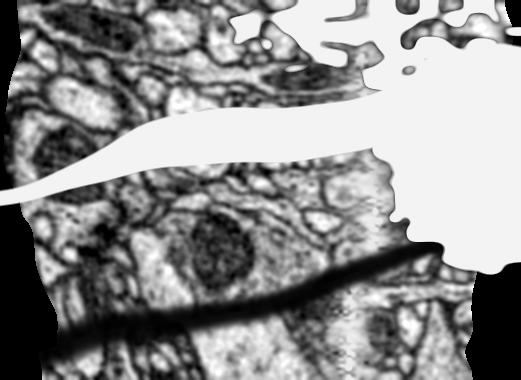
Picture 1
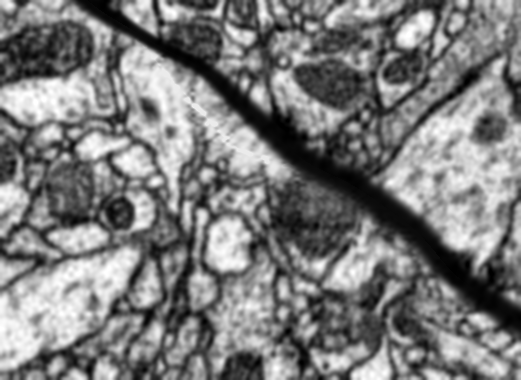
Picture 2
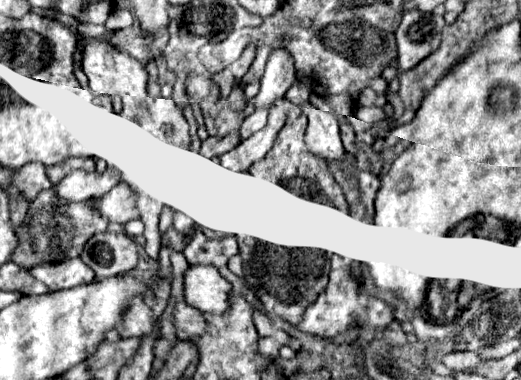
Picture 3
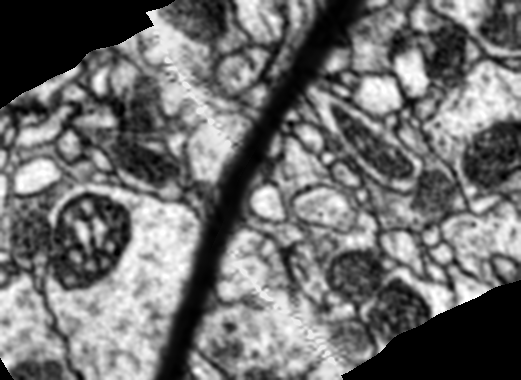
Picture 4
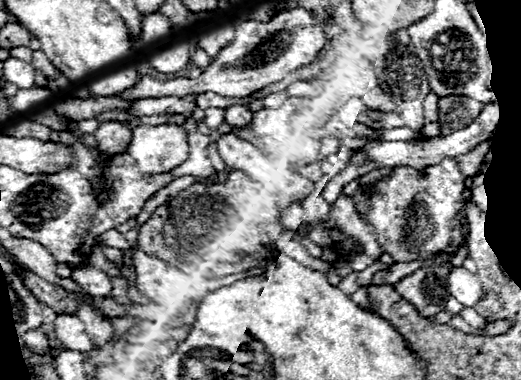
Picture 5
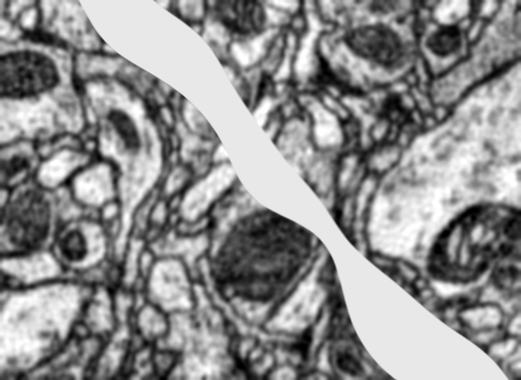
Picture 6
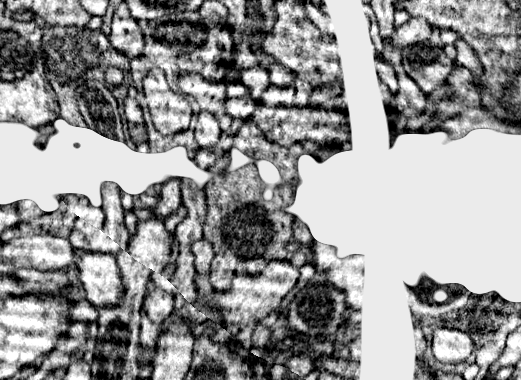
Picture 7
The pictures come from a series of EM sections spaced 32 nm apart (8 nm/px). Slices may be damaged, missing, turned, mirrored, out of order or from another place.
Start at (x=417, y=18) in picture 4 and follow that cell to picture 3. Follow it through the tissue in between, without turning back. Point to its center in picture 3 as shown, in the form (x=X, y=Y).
(x=19, y=207)

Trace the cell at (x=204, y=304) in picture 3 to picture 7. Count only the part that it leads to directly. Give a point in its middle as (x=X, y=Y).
(x=148, y=253)

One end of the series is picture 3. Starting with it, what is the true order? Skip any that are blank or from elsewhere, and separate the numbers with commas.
3, 2, 6, 5, 4, 1, 7

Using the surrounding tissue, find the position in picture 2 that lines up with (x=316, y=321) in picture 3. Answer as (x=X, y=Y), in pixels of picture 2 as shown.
(x=343, y=275)

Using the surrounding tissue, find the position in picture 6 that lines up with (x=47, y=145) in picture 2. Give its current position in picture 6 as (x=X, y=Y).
(x=16, y=162)

